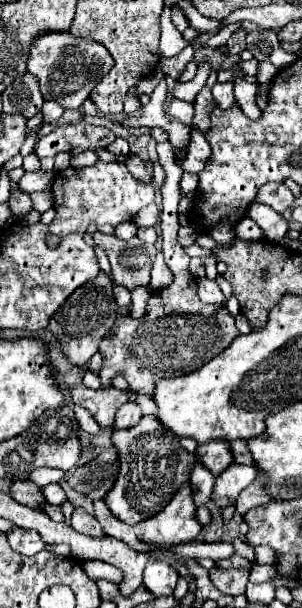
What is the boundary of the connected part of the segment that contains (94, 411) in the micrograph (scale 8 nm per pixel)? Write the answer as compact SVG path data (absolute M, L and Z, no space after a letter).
M72 386L72 402L86 408L100 424L100 428L112 428L116 410L128 402L128 396L116 388L90 390L86 386Z

